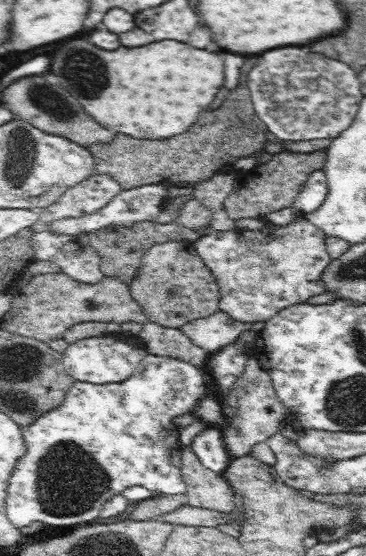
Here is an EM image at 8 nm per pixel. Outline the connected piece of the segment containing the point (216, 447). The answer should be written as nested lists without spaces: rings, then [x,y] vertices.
[[[208,426],[197,437],[193,437],[191,447],[207,469],[220,475],[229,467],[233,458],[225,447],[222,430],[216,426]]]

